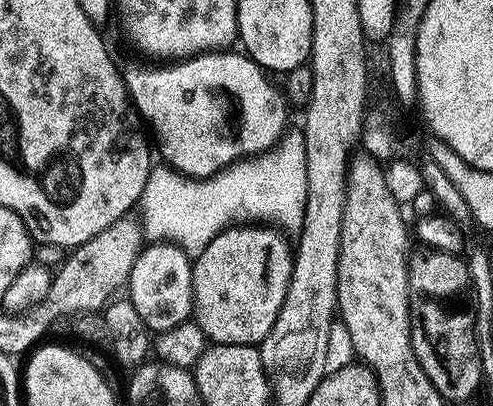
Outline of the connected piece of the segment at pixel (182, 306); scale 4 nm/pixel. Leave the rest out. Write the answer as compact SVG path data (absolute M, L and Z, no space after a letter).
M155 241L139 254L130 273L128 297L136 312L140 312L140 320L144 320L147 331L161 332L176 328L176 324L191 317L194 308L193 271L191 255L173 242Z

